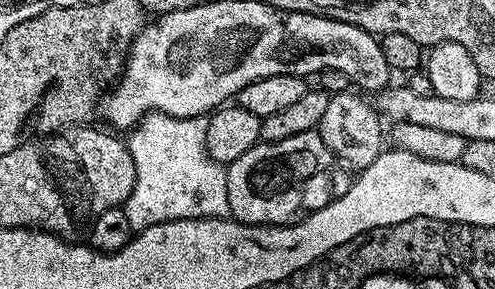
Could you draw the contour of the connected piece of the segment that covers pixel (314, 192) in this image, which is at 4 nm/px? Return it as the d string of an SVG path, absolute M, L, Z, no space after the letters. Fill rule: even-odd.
M317 130L299 132L278 142L260 141L247 152L243 152L239 160L228 163L225 175L230 215L248 226L294 226L308 214L323 209L328 202L333 201L333 166L335 167L333 153L327 148L327 144L323 144Z

